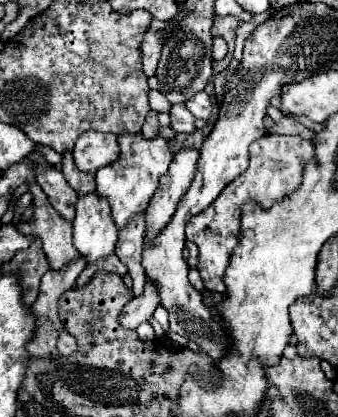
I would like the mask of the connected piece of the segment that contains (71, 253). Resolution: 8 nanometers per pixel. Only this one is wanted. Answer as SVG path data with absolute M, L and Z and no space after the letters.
M31 184L33 194L33 224L19 222L17 230L21 234L33 234L43 240L43 252L53 270L61 270L69 262L79 258L79 252L73 246L73 226L63 222L63 218L53 210L47 196L41 192L39 184Z

